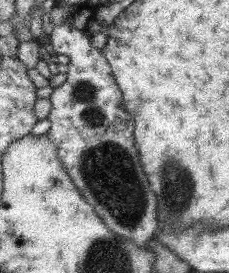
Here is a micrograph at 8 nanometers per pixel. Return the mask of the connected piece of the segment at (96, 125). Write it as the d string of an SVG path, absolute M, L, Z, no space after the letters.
M64 17L61 23L55 23L53 31L45 39L45 44L51 56L62 54L69 58L65 83L54 87L49 97L52 108L47 119L51 121L51 127L46 136L57 146L58 158L81 195L93 205L107 227L122 238L136 243L137 247L151 251L148 243L158 228L157 197L153 195L147 183L147 175L143 173L139 153L133 141L133 117L125 111L123 94L112 74L109 62L101 50L92 46L90 37L71 27L64 21Z

